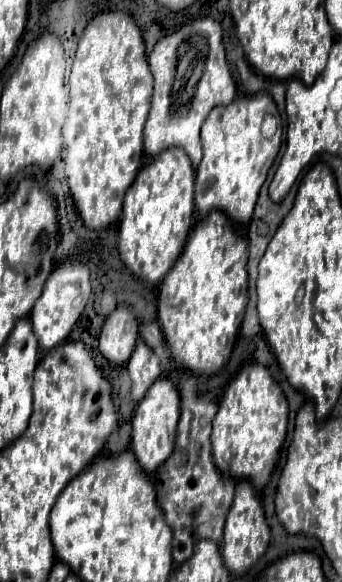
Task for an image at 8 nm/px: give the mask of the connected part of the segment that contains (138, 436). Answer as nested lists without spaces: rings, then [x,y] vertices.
[[[161,376],[155,380],[155,384],[151,386],[151,390],[147,390],[147,394],[143,396],[143,400],[137,404],[137,410],[133,414],[133,436],[131,436],[131,446],[133,452],[139,460],[139,464],[143,466],[143,470],[147,474],[153,474],[157,470],[157,466],[161,466],[167,456],[173,450],[173,440],[175,440],[175,428],[177,428],[177,420],[179,420],[179,392],[175,388],[175,384]]]

